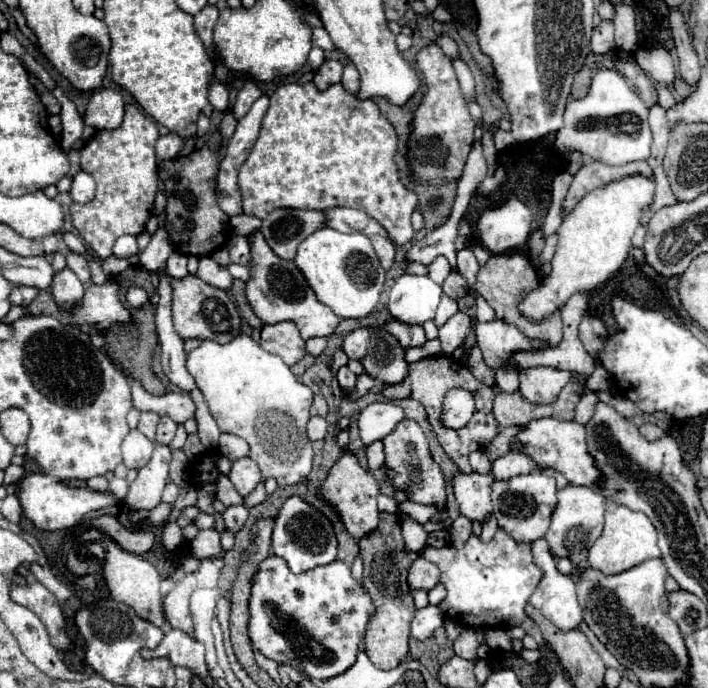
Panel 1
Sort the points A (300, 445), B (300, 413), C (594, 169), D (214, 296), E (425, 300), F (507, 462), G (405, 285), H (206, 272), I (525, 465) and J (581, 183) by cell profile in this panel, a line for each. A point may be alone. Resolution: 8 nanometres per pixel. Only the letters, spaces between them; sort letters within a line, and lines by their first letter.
A B
C J
D
E G
F I
H

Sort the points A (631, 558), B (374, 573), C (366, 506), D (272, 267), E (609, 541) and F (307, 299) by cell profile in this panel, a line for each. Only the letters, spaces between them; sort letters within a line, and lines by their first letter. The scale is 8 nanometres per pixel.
A E
B
C
D F

